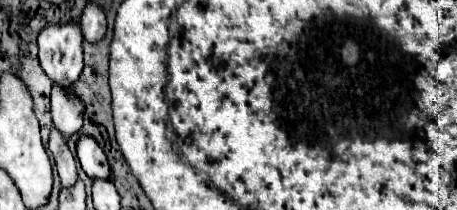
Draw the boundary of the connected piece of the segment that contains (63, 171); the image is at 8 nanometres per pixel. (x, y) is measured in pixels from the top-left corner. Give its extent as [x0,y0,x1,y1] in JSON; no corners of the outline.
[48,128,78,186]

